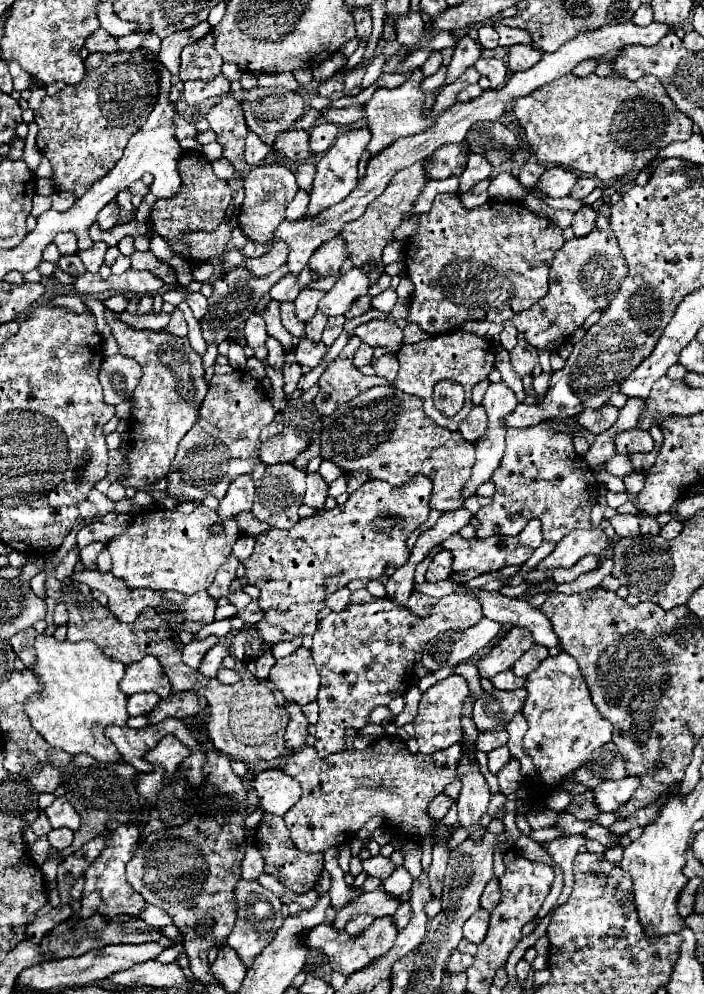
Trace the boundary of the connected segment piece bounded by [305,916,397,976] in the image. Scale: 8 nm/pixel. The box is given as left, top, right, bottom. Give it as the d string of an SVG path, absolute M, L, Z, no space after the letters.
M385 916L385 918L375 918L375 922L369 928L365 928L365 932L361 932L361 936L349 936L345 930L337 930L335 926L321 924L321 926L313 928L311 932L305 934L305 944L311 950L323 948L327 958L329 958L329 966L335 972L351 976L353 972L359 972L361 968L367 968L371 964L371 960L377 960L377 958L385 956L385 952L395 944L395 938L397 938L397 928L393 926L391 916Z

